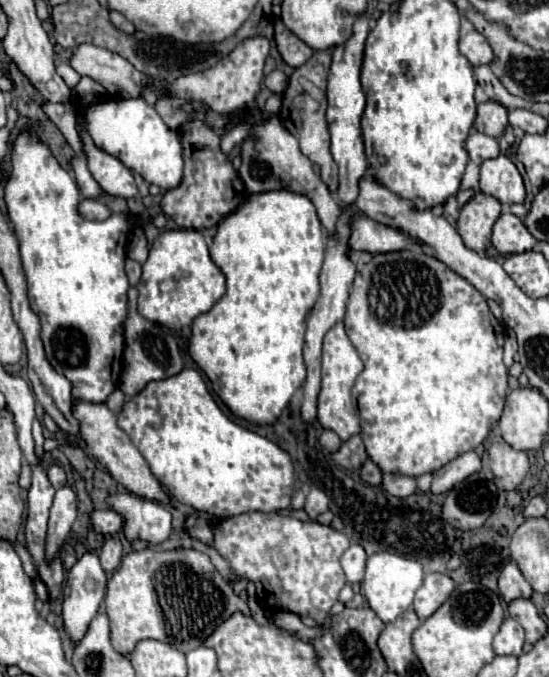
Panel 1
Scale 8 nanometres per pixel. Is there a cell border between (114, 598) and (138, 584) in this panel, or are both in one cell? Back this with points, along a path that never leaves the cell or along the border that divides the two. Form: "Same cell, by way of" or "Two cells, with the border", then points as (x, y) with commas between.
Same cell, by way of (128, 597)

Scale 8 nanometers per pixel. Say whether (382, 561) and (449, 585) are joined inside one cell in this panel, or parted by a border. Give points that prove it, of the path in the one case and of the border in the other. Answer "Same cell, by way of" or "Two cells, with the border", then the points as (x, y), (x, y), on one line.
Two cells, with the border (415, 610), (415, 606), (413, 606), (415, 604), (415, 594), (423, 586), (423, 580), (425, 580), (427, 574)

